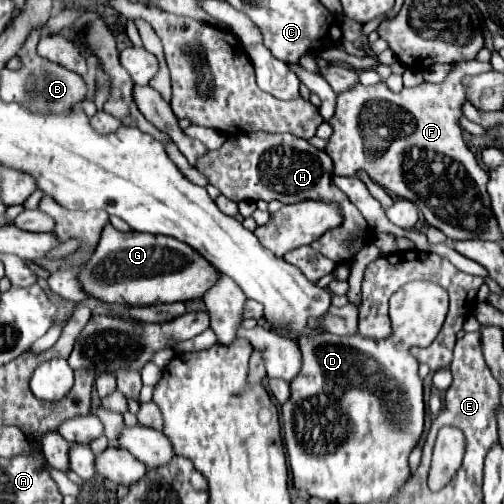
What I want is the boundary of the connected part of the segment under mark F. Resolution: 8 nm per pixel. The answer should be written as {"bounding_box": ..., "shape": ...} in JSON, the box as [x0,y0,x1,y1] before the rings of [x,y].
{"bounding_box":[326,62,502,240],"shape":[[[458,62],[444,84],[420,84],[394,94],[388,86],[358,86],[338,94],[336,112],[328,120],[332,136],[326,154],[334,162],[334,174],[354,176],[360,170],[398,198],[416,202],[430,226],[440,228],[452,240],[502,240],[496,216],[486,192],[488,170],[482,170],[462,140],[458,118],[466,98],[462,80],[490,72],[490,62]]]}

